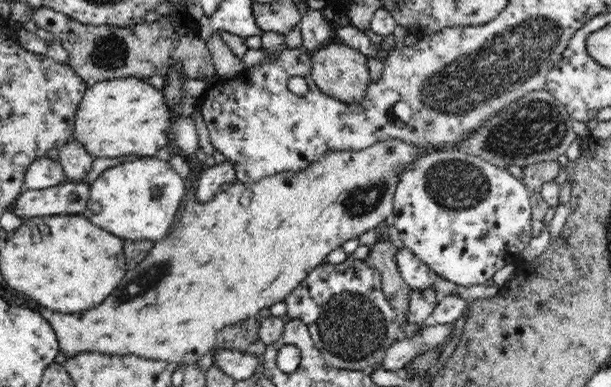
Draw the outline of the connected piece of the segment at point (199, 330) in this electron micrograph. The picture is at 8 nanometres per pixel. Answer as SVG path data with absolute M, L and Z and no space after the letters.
M388 139L382 143L374 143L362 151L333 151L326 153L311 167L298 174L285 172L262 179L258 183L234 182L229 190L220 191L208 203L198 203L196 200L183 205L184 211L176 223L170 227L169 233L160 241L153 242L152 249L146 254L142 263L136 269L130 269L122 283L94 309L80 311L74 315L62 315L58 311L48 311L44 307L38 309L40 314L51 325L58 340L58 349L66 359L72 359L82 353L99 353L100 355L136 355L142 359L154 359L166 363L176 363L182 367L196 363L206 353L216 348L216 335L224 327L250 319L264 308L270 308L278 301L285 301L286 296L314 269L321 265L322 260L330 251L340 247L347 239L358 238L361 233L366 233L376 228L380 223L390 220L393 211L393 197L398 182L398 171L412 163L414 158L430 149L430 147L412 147L409 143Z

